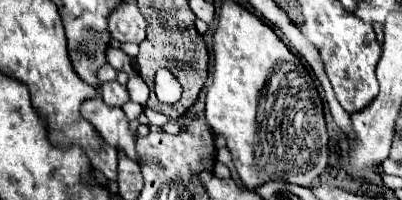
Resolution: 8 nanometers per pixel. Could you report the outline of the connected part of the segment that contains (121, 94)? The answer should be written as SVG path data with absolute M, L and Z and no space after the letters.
M110 81L110 83L104 83L102 89L102 99L106 105L110 107L122 107L126 101L130 101L128 97L128 89L124 85L120 85L118 81Z

